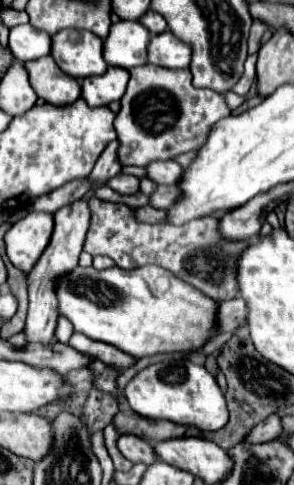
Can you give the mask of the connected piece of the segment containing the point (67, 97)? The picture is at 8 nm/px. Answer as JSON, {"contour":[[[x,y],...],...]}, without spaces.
{"contour":[[[51,56],[25,62],[25,68],[35,94],[49,104],[71,104],[81,96],[79,82],[59,70]]]}

